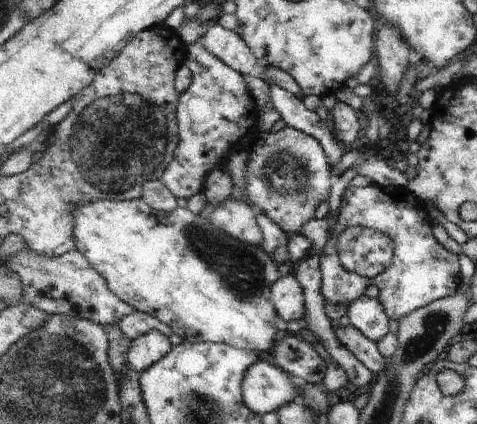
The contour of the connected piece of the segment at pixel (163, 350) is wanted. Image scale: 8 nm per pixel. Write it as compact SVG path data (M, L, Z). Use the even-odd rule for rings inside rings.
M152 330L133 341L128 352L128 366L142 374L153 364L163 360L173 347L167 335L159 330Z

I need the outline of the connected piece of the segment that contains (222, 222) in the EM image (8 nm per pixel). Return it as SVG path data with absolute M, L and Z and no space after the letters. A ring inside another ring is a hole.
M227 197L210 215L217 228L246 244L262 246L264 234L259 226L257 210L243 199Z

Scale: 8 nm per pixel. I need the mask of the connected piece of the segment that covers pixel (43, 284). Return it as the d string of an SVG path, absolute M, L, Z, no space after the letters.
M29 248L9 257L5 264L22 278L23 302L47 314L63 314L67 318L82 318L99 324L118 324L135 308L113 294L108 282L95 270L89 260L75 250L61 257L35 254Z

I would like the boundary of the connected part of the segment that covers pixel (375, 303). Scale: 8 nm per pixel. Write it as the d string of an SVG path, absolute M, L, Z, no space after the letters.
M363 295L347 307L345 322L358 328L367 338L378 343L389 333L391 319L378 297Z

